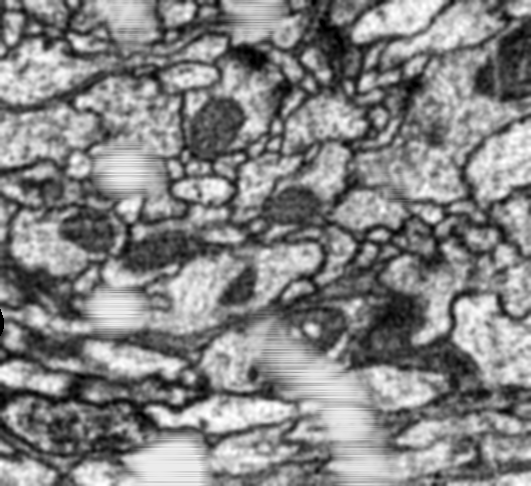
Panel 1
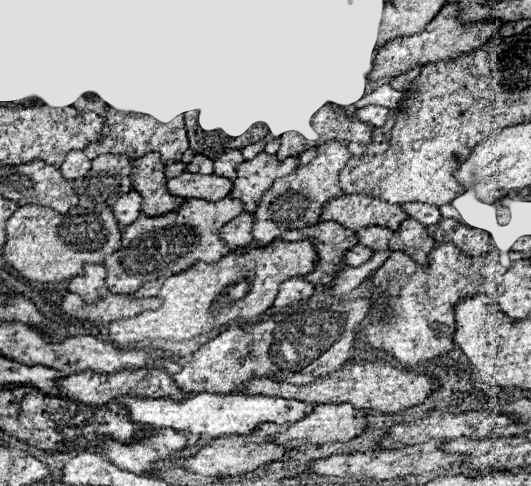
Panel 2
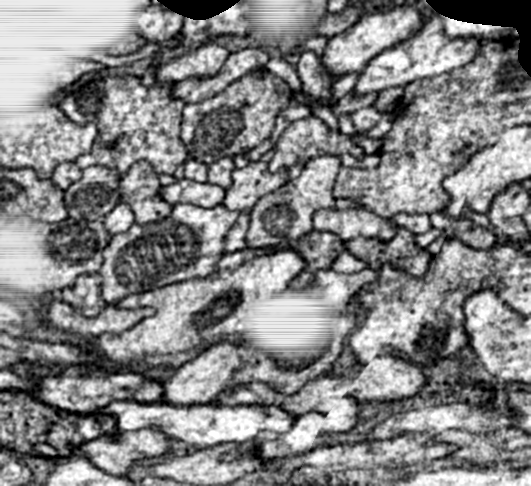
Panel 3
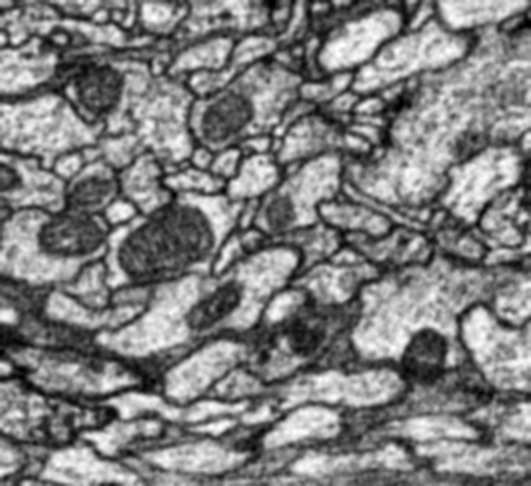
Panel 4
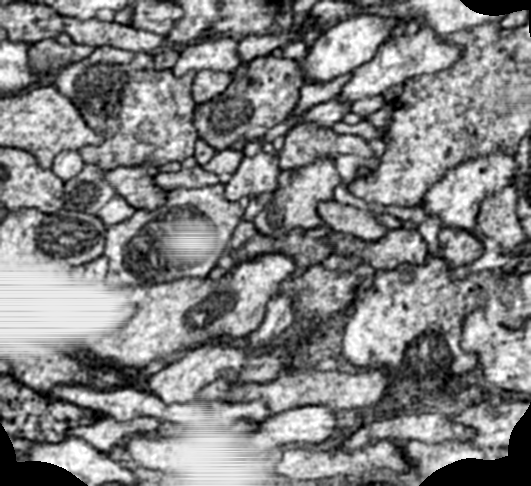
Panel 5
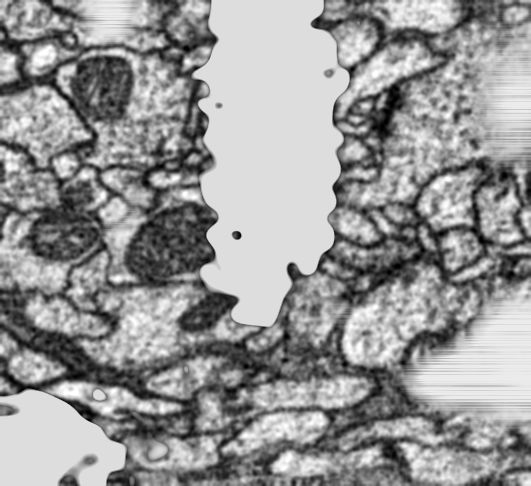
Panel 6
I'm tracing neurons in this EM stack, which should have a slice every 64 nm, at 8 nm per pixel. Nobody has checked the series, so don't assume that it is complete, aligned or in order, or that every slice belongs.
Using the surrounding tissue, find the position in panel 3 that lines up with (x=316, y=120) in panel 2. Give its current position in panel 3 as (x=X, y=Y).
(x=310, y=129)

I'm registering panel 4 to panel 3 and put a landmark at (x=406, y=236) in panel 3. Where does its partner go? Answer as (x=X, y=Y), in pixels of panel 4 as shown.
(x=412, y=227)

